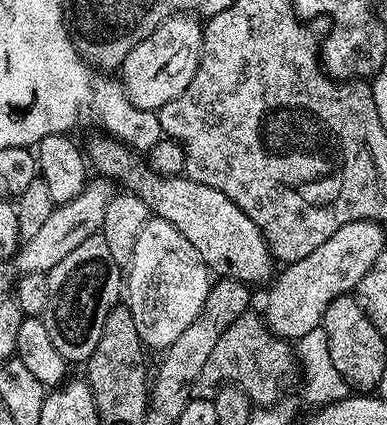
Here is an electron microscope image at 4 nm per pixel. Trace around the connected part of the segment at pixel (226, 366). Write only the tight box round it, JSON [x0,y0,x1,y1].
[191,310,299,406]

